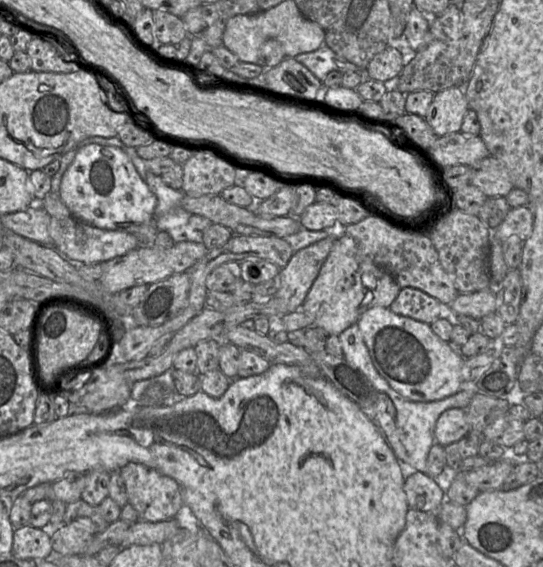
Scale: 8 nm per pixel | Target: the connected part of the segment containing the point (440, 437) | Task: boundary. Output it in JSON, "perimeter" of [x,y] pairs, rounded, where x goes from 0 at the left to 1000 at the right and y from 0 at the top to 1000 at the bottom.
{"perimeter":[[[829,720],[818,725],[801,751],[803,781],[825,787],[849,776],[867,760],[858,725],[847,720]]]}

